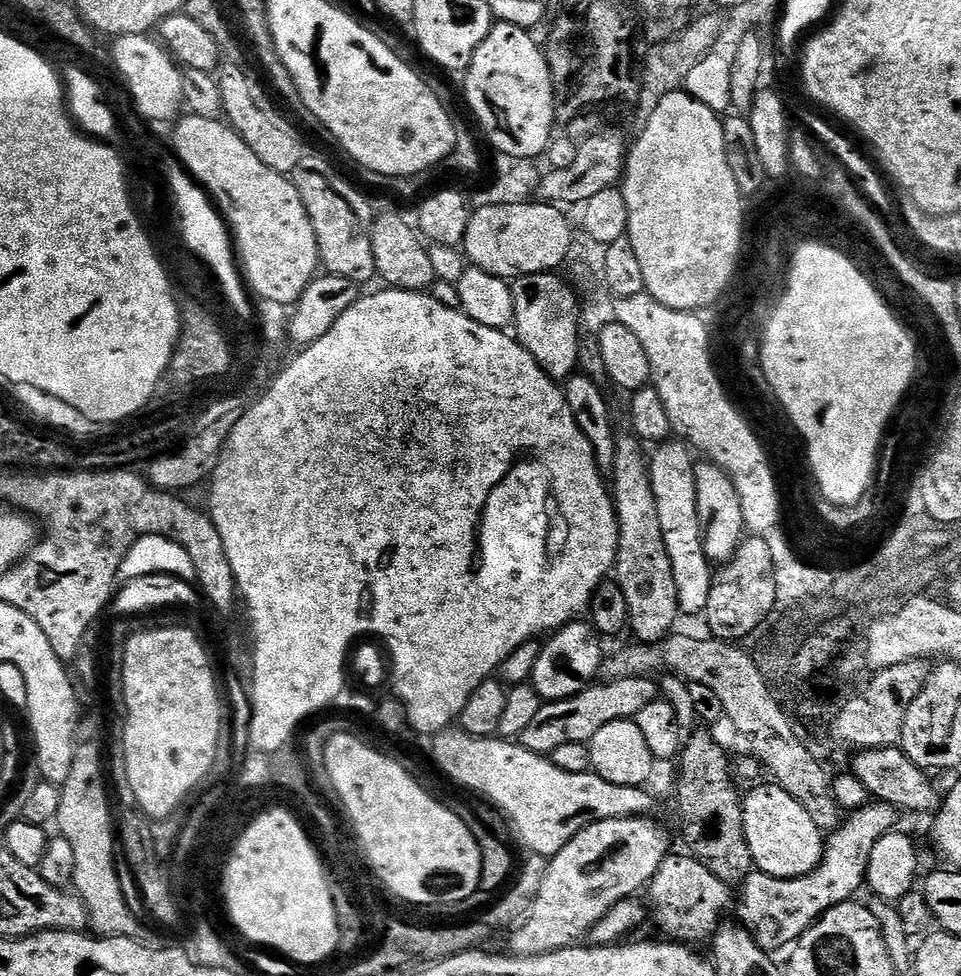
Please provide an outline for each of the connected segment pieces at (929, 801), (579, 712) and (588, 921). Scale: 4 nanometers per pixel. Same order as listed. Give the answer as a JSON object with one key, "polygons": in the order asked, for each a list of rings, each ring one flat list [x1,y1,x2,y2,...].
{"polygons":[[[870,748,855,753,852,760,851,775,859,778,862,786,866,786,869,797,881,804,904,812,935,813,942,803,942,792,932,785,932,780,925,769,920,768,905,754,903,748]],[[627,676,621,680,596,682,582,689,569,700,553,700,541,703,537,716,530,721,530,726,518,738,519,743,532,752,550,754,558,750,558,746,566,746,566,742,587,744,602,730,602,726,610,726,610,722,630,720,636,717,650,703,658,699,658,684,655,679,646,676]],[[647,815,642,816,627,816,626,818,610,818,609,820,599,820,593,824,588,824,581,832,576,833,576,837,572,839,566,846,562,846,562,850,557,856,551,857,548,861,548,869,546,870,545,881,541,883,541,888,538,890,537,898,533,902,533,906,528,911,528,915,523,918,519,926,511,929,510,935,512,937,508,940,507,951,513,956,537,956,538,954,550,954,554,950,562,950,563,948,570,948,581,943,580,940,589,935,596,924,608,912,609,908,613,908,618,902,627,900,637,895,636,891,647,889,648,884,654,878,654,874,658,874,658,868,662,866,662,862,670,854,668,848,668,832,656,820,648,820]]]}

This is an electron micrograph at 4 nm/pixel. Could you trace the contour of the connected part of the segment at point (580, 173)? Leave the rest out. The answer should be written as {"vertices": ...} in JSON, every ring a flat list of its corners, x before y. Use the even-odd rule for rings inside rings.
{"vertices":[[600,132,597,136,590,137,585,144,583,142,579,145,573,164,566,169,553,168,543,173,538,189,539,199,559,206,587,204,590,198,594,198,594,194,607,188,615,188,621,183,629,151,630,140,620,132]]}

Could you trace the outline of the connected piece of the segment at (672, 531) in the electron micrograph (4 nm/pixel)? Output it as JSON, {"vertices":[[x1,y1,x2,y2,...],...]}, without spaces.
{"vertices":[[672,438,661,443,651,453,648,466,649,480,653,486,654,499,658,506,662,537,669,551,677,587,679,611,686,617,707,613,710,590,714,579,714,565,704,549,704,524,698,512,698,490,696,489,696,465,694,452,687,443]]}

